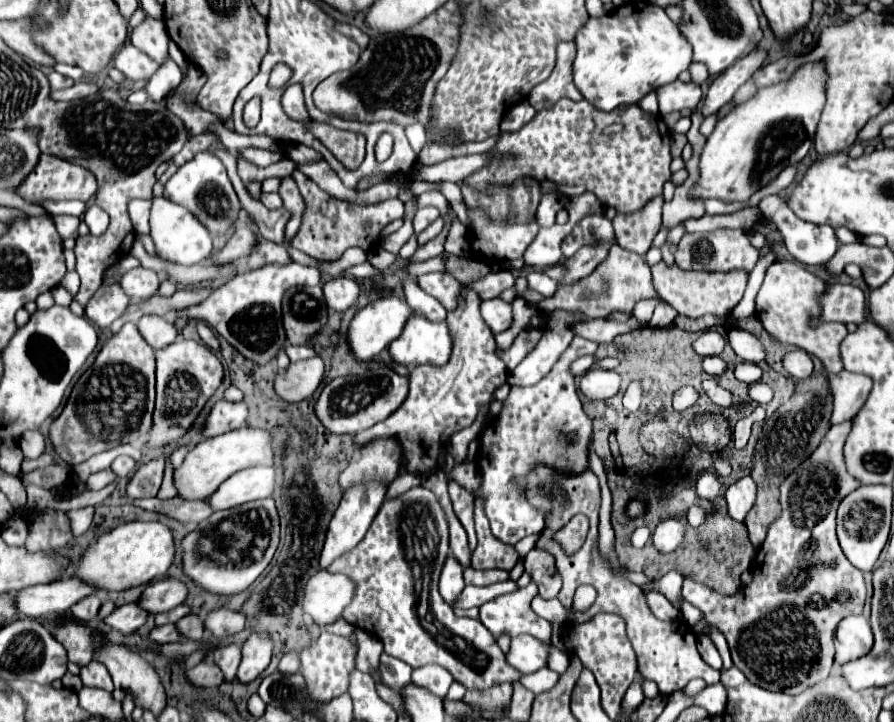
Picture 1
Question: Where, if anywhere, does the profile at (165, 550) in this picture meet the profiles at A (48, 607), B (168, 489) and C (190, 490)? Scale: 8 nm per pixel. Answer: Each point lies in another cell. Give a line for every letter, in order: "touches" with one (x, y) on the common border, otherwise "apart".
A: touches (88, 582)
B: apart
C: apart

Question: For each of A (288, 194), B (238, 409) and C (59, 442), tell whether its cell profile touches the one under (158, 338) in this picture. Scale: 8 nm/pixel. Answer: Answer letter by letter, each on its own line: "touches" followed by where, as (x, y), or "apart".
A: apart
B: apart
C: touches (143, 337)

